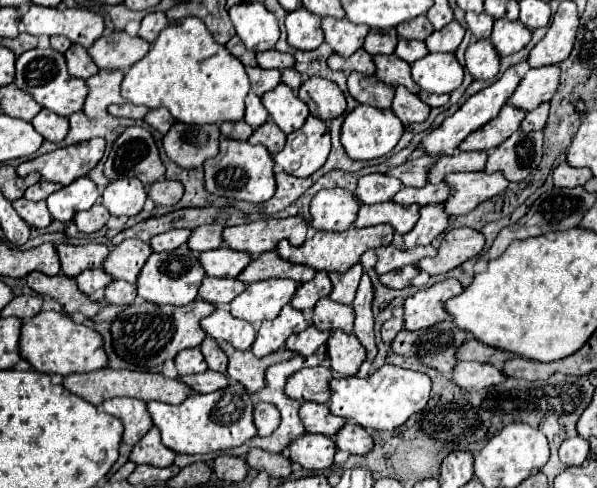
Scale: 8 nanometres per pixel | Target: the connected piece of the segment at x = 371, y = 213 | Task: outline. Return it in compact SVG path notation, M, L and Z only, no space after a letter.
M394 202L360 206L354 226L368 228L368 226L376 226L376 224L390 224L394 228L394 232L406 234L414 228L414 222L418 220L418 208L420 206L398 206Z

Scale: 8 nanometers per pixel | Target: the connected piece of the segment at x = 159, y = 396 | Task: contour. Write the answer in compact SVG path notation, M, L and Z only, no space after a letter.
M102 368L96 372L84 372L84 374L68 374L68 376L64 376L62 386L94 406L100 406L104 400L116 398L116 396L130 396L130 398L138 398L142 402L158 400L158 402L166 402L166 404L180 404L190 394L190 390L186 390L186 386L182 382L166 378L162 374L138 372L138 370L112 370L112 368Z

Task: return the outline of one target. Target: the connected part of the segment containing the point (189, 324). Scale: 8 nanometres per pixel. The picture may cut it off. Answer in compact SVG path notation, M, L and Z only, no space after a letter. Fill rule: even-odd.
M194 300L186 306L162 306L162 304L150 304L150 302L130 304L110 324L114 352L120 358L124 358L128 364L138 366L140 370L156 368L164 364L164 360L174 358L180 350L200 346L206 334L198 326L198 322L210 312L214 312L214 306L202 300Z

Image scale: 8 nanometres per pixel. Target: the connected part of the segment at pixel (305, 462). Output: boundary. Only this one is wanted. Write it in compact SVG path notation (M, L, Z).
M304 434L290 442L290 460L306 470L326 470L336 454L334 440L324 434Z

